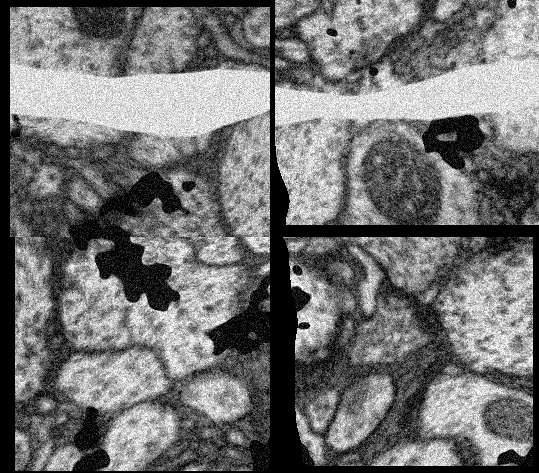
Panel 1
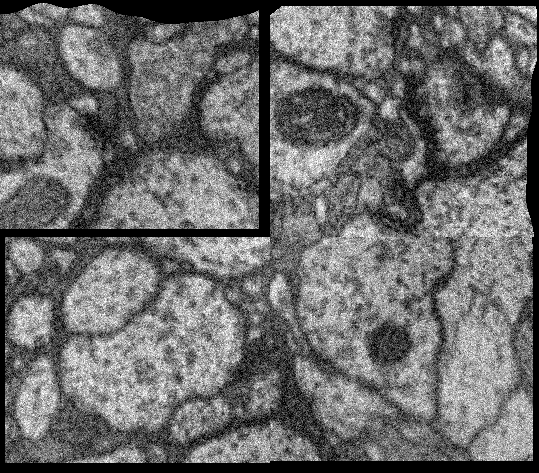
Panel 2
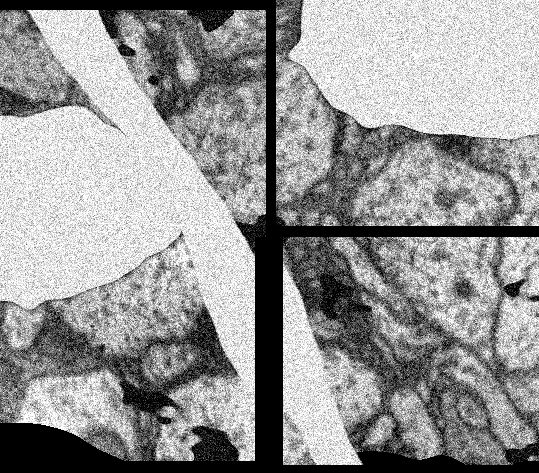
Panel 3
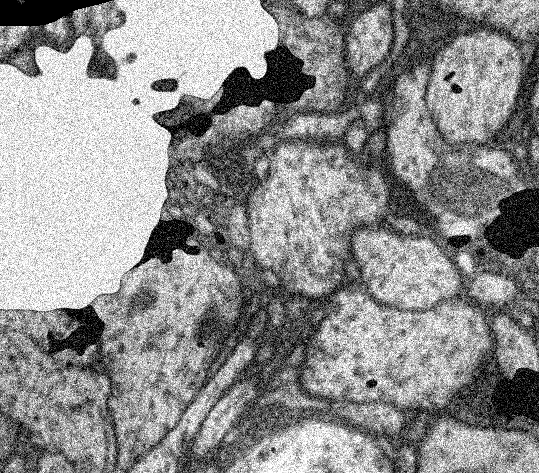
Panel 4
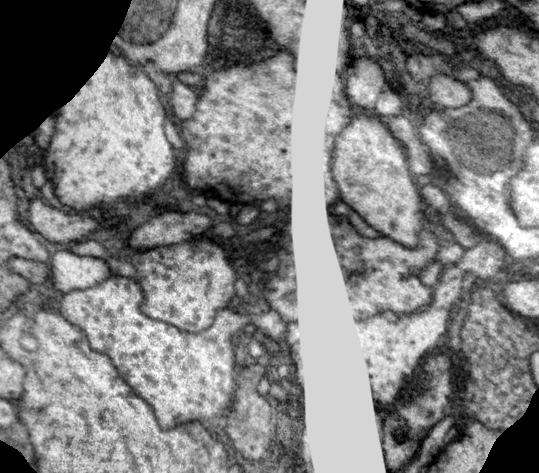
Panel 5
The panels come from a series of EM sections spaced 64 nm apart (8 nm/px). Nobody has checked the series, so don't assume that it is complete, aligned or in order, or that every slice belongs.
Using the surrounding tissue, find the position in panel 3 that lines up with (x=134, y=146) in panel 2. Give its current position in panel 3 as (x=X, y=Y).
(x=192, y=70)

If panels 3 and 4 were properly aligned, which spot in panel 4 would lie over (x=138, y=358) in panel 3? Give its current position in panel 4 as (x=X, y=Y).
(x=398, y=411)

